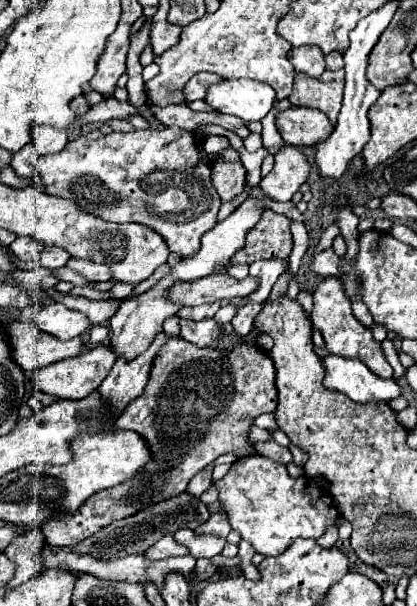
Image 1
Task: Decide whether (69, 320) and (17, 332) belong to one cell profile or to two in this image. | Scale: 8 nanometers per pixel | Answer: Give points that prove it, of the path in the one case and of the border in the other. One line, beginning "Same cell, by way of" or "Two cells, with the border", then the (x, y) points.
Two cells, with the border (21, 322), (35, 323), (38, 329), (50, 333), (51, 336), (58, 339), (70, 340), (74, 339), (74, 337), (84, 336)

